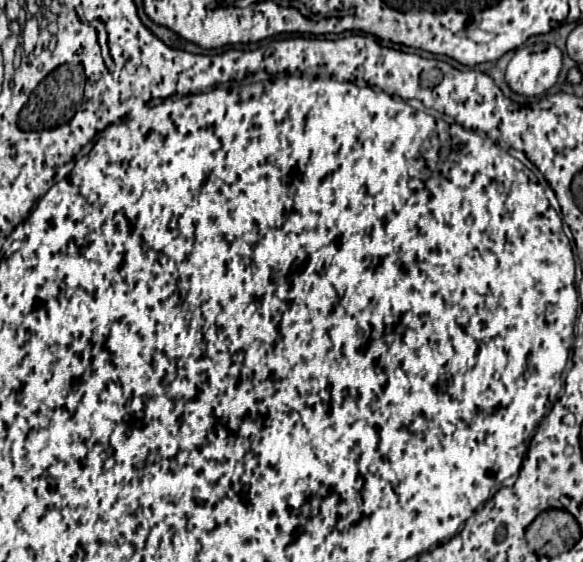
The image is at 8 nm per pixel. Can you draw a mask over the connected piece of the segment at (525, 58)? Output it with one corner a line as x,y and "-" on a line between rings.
554,44
524,45
506,68
508,86
522,96
544,95
558,80
563,54

